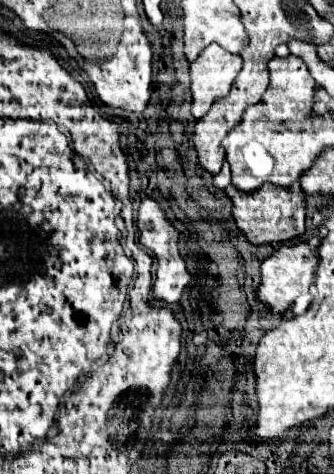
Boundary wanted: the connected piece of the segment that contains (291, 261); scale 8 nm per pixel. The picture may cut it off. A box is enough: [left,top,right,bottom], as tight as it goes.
[258,240,318,312]

